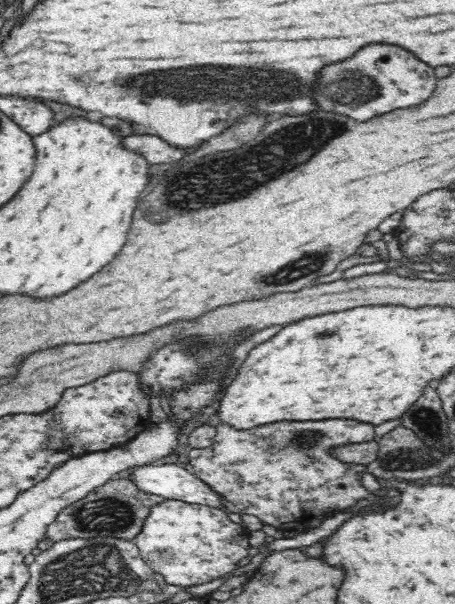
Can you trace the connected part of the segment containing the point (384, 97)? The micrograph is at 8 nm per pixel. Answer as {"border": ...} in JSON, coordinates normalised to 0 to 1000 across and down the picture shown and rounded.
{"border":[[[802,75],[802,81],[793,81],[776,98],[714,108],[697,131],[701,147],[688,154],[701,180],[763,190],[785,200],[811,200],[851,184],[930,171],[947,161],[956,141],[956,118],[930,101],[916,101],[899,84],[877,81],[873,75]]]}

